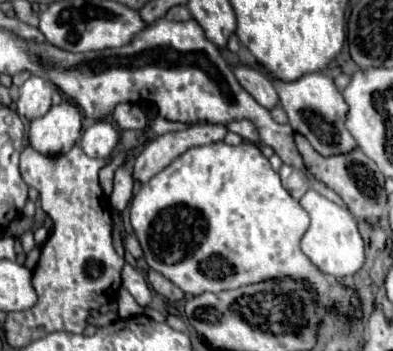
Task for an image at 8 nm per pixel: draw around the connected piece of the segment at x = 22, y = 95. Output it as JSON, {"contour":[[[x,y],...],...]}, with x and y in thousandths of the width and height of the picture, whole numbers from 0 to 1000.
{"contour":[[[74,219],[48,254],[43,322],[74,345],[109,333],[130,305],[130,265],[135,242],[125,242],[115,225]]]}

